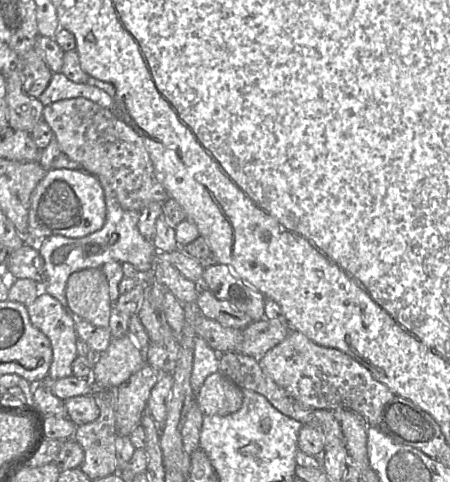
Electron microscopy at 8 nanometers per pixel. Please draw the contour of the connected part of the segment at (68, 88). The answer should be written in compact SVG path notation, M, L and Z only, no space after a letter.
M62 72L52 74L47 88L38 97L38 100L46 106L58 100L77 97L91 100L112 111L114 109L114 99L105 91L86 83L73 82Z

